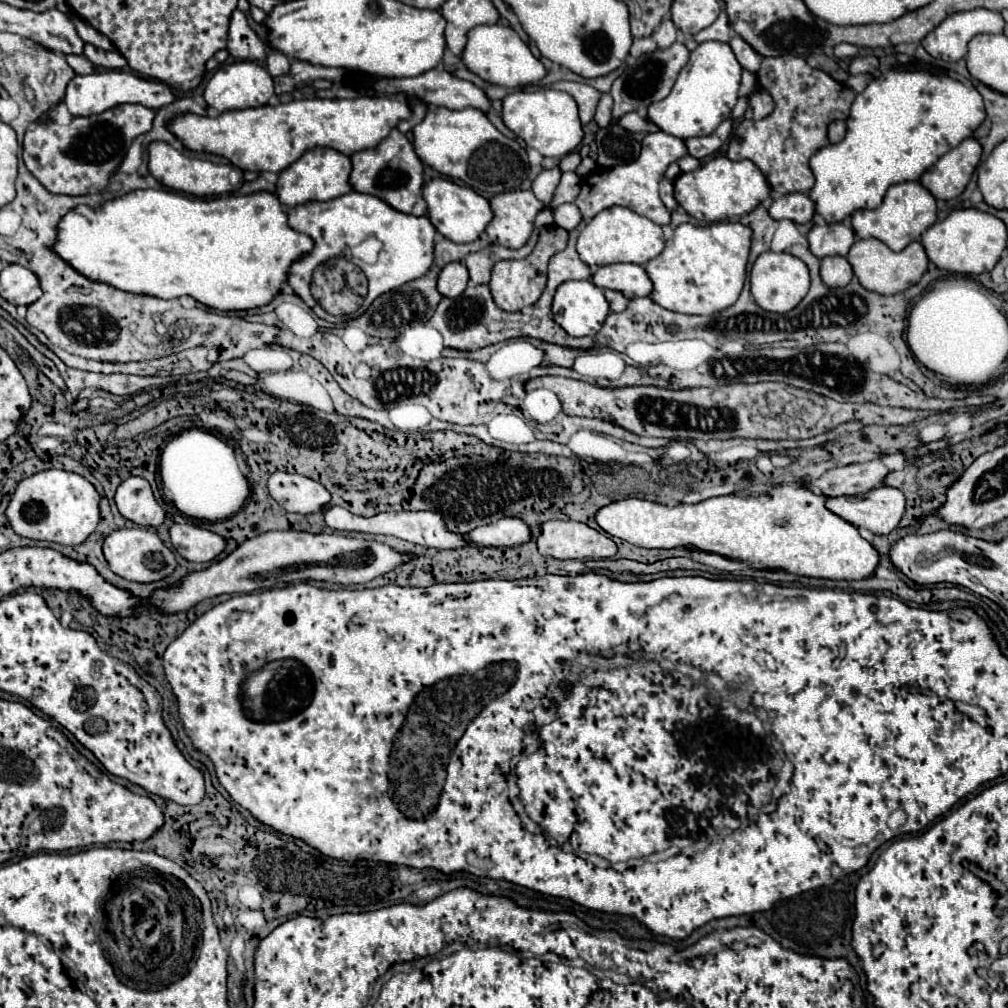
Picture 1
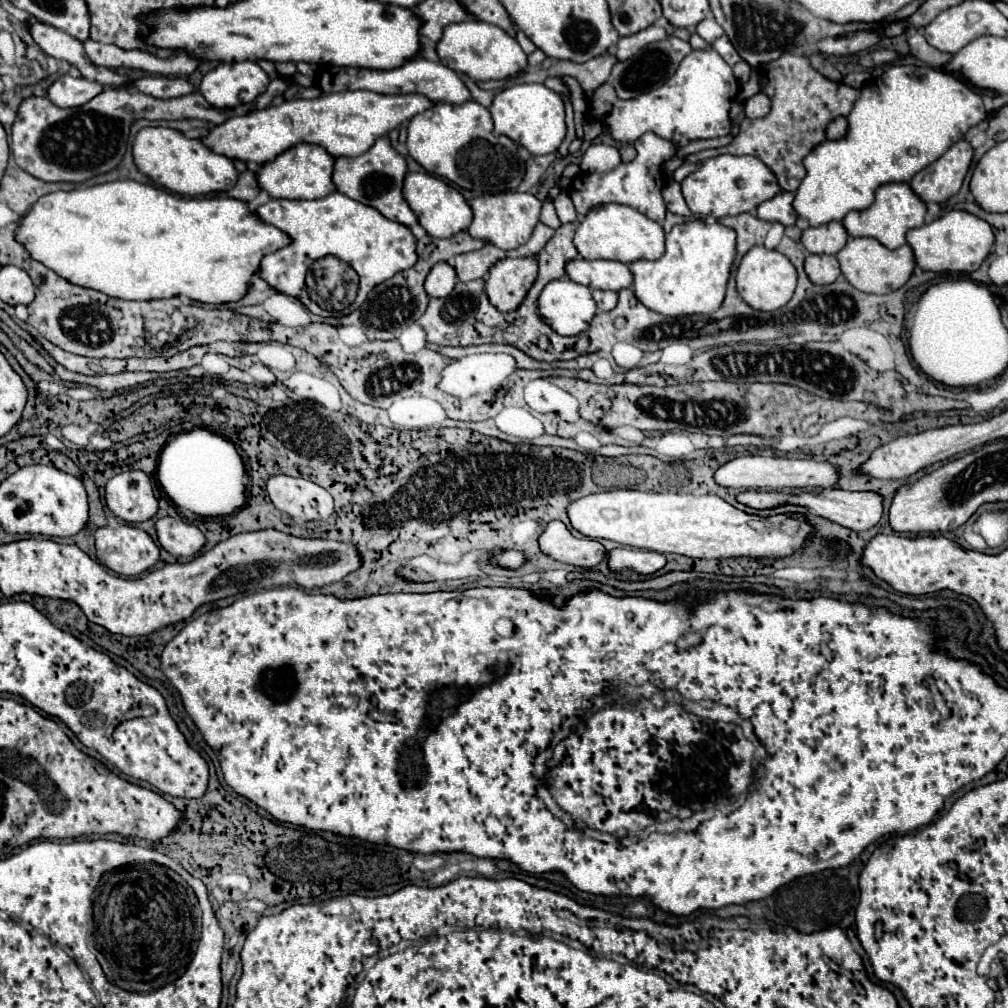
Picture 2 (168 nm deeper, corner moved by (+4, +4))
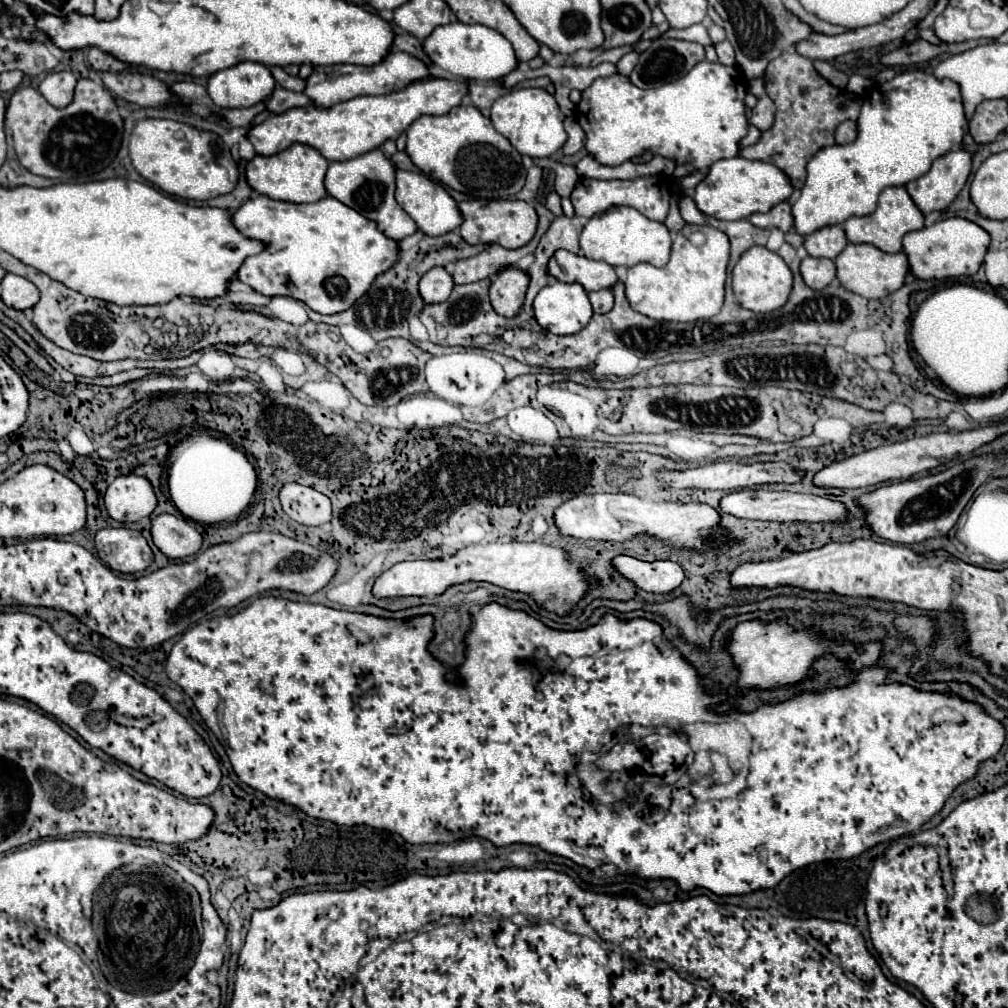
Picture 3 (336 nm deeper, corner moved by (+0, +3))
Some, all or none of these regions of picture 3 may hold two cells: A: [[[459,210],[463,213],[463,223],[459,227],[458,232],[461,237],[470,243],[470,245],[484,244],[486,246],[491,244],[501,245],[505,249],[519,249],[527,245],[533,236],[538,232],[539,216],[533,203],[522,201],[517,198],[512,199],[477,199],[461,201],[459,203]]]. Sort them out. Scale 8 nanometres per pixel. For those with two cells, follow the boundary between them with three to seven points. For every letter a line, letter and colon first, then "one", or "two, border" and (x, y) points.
A: one

